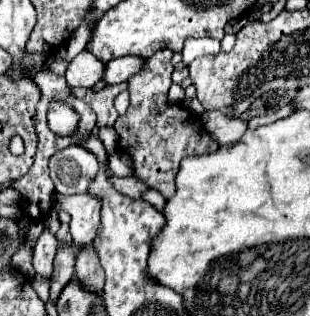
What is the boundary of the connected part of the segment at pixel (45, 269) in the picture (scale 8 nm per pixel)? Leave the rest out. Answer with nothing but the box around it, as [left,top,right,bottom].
[34,231,56,277]

